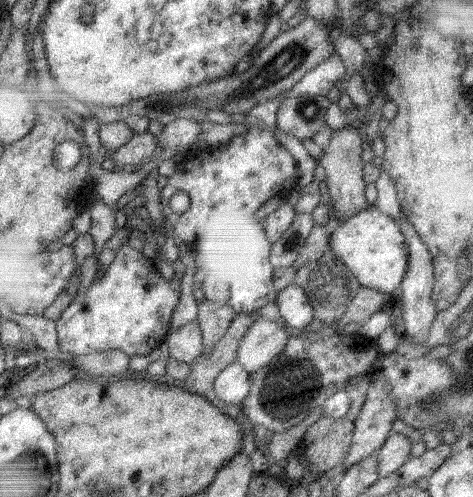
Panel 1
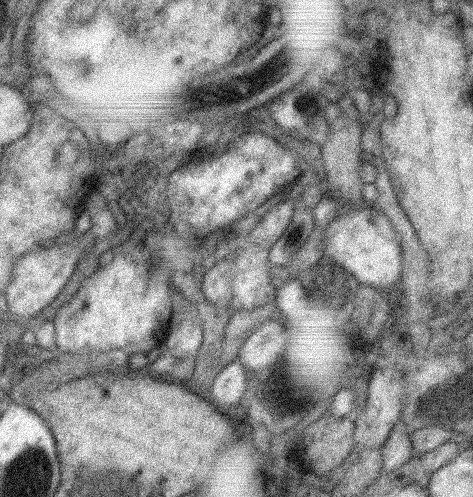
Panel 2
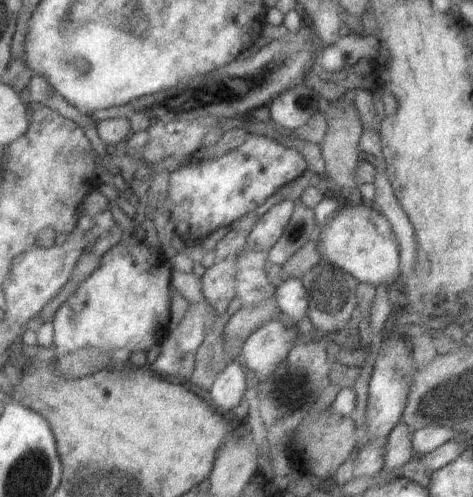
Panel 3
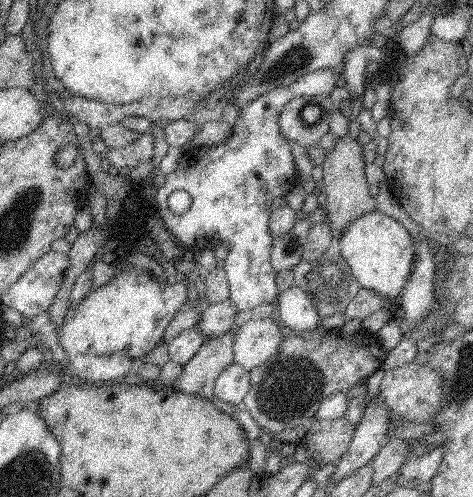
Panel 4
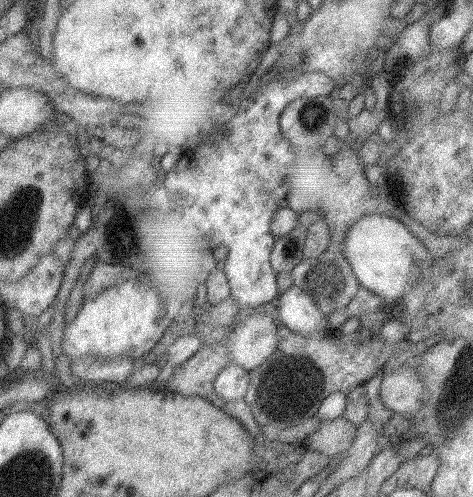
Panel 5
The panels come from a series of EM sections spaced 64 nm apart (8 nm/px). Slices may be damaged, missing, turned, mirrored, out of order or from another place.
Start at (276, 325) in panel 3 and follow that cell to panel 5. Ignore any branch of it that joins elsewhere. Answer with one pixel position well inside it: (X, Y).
(252, 340)

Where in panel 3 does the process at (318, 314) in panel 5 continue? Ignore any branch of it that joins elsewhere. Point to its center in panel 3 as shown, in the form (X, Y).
(290, 295)

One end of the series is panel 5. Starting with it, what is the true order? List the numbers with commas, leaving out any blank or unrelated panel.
5, 4, 1, 2, 3

